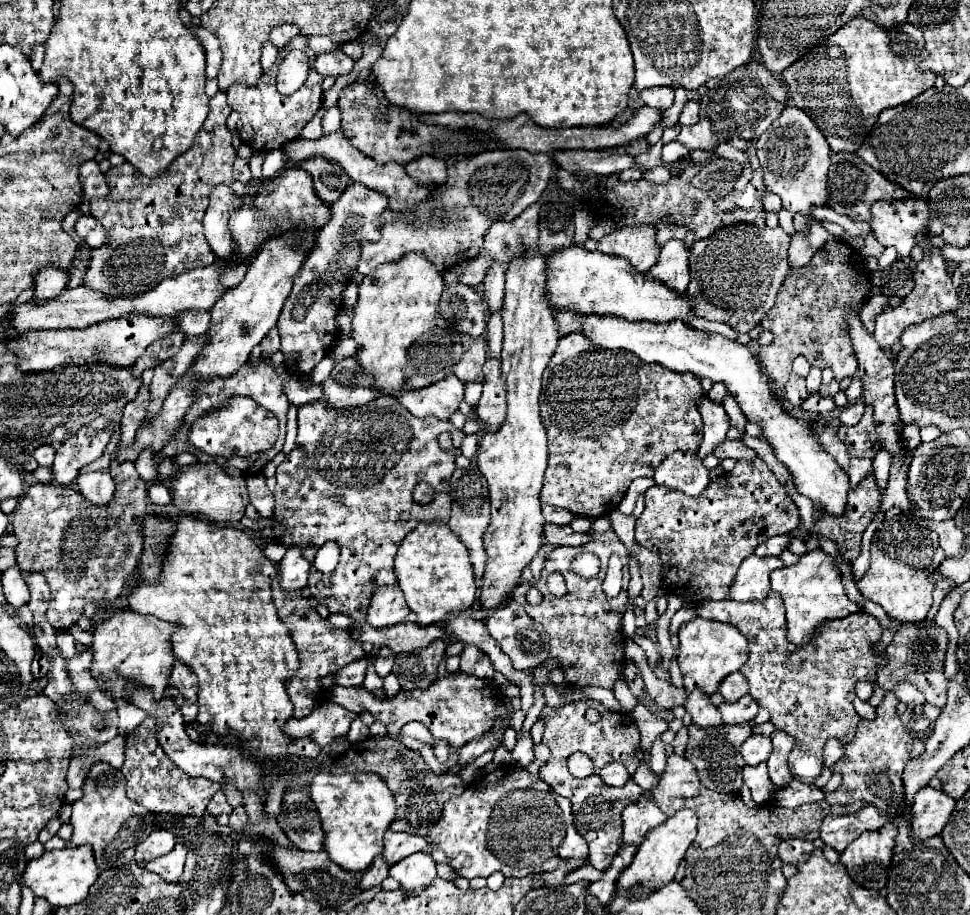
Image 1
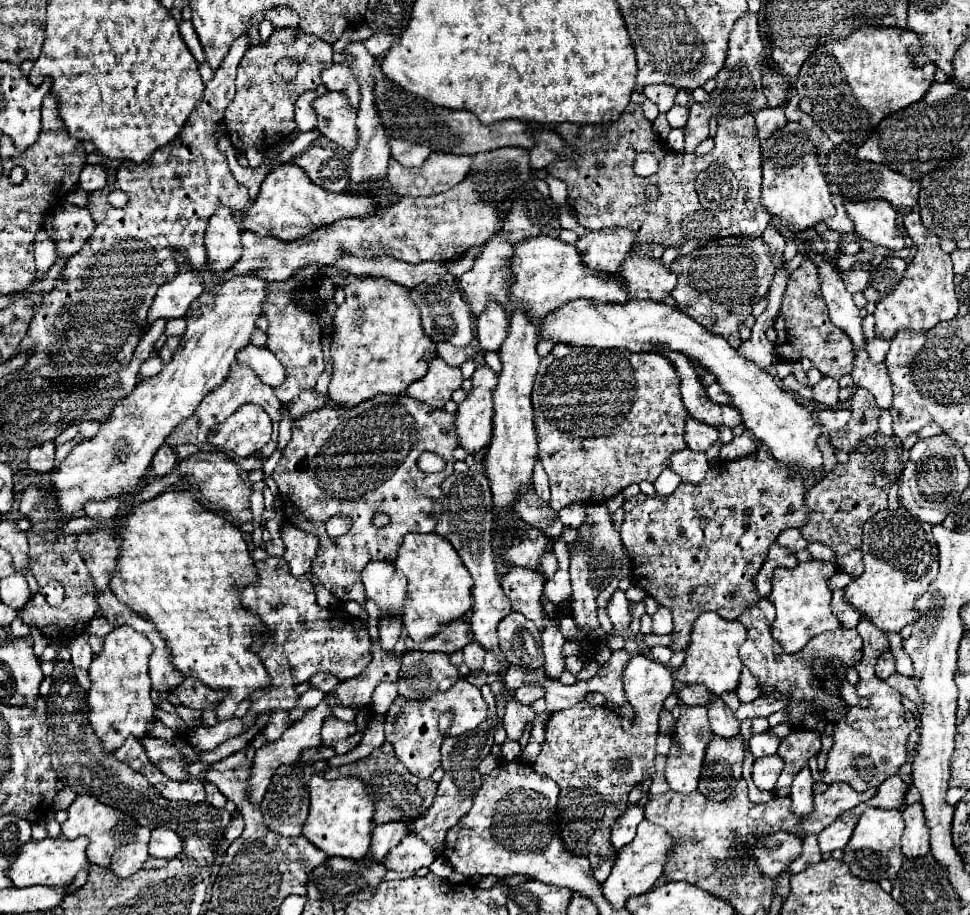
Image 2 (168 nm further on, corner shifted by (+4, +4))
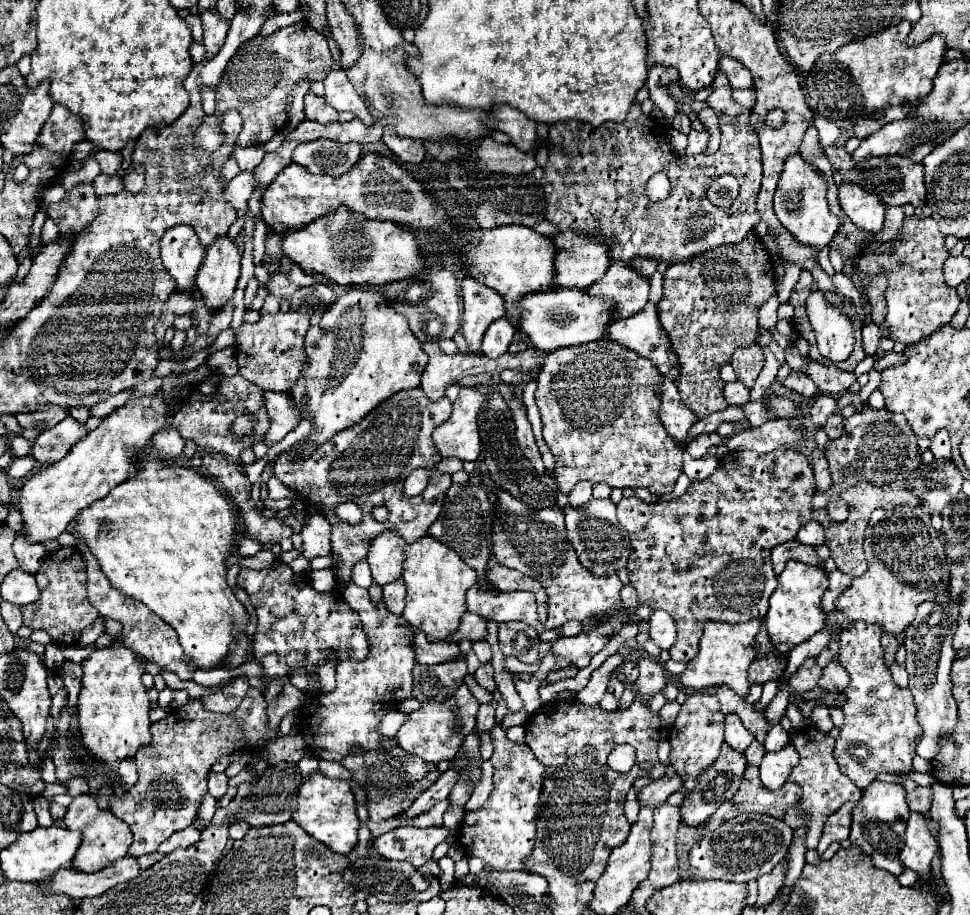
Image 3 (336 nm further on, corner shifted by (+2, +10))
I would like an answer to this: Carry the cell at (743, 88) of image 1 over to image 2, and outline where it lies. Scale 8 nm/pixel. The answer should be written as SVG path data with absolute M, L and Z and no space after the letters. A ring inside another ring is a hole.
M748 12L734 24L728 58L722 72L716 76L716 90L710 92L710 102L694 102L690 104L690 118L684 126L684 152L694 152L694 148L708 138L710 118L712 116L744 116L756 114L760 108L766 108L766 96L762 88L762 62L766 60L766 46L758 34L758 20L756 14Z

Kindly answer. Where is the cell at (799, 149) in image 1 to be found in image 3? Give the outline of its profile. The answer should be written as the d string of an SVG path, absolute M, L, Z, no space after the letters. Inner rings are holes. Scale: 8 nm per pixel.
M792 156L784 164L784 172L780 176L776 194L774 194L774 212L782 226L802 244L812 246L816 250L822 250L828 246L838 232L838 218L830 212L826 202L826 182L818 176L818 172L812 170L808 162L804 162L800 156Z

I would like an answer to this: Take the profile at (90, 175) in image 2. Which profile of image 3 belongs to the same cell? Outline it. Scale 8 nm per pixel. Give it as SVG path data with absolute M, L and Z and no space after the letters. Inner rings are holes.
M98 150L96 160L102 168L102 174L116 174L122 166L122 154L120 152L108 152L108 150Z

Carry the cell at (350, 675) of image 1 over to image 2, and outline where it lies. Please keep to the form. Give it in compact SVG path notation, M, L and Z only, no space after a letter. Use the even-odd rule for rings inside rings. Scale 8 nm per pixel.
M320 672L320 674L314 674L314 676L310 678L310 684L312 684L314 688L322 690L324 694L332 692L332 690L336 688L336 684L338 684L338 682L340 682L340 680L338 680L336 676L330 676L328 672Z

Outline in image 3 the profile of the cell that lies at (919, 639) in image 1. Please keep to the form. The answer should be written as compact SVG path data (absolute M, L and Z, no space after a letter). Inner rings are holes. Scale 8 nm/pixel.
M882 634L882 648L886 652L886 666L892 666L894 660L896 660L896 652L900 648L900 642L898 642L898 636L894 634Z

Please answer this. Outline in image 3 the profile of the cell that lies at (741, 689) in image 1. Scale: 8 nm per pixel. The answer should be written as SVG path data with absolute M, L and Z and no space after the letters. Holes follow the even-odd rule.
M768 656L762 660L754 660L750 670L748 670L748 678L750 684L764 684L768 680L774 678L782 678L782 672L788 664L788 656Z

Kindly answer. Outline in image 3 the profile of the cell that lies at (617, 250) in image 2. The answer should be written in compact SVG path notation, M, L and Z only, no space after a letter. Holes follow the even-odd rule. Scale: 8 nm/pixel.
M566 230L566 232L558 232L556 236L552 236L552 242L556 244L556 286L558 288L578 288L578 290L586 290L594 280L602 278L606 268L610 266L610 256L608 256L608 246L600 240L594 238L582 238L580 234Z

